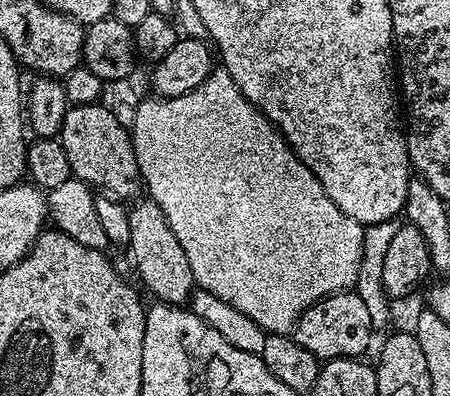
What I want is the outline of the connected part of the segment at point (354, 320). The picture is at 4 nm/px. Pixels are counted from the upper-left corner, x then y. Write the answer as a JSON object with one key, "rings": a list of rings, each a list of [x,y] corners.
{"rings":[[[355,292],[332,294],[311,308],[307,308],[301,313],[291,331],[291,337],[299,344],[303,344],[303,348],[307,348],[307,352],[314,354],[318,360],[361,358],[373,335],[375,329],[372,326],[370,313]]]}

